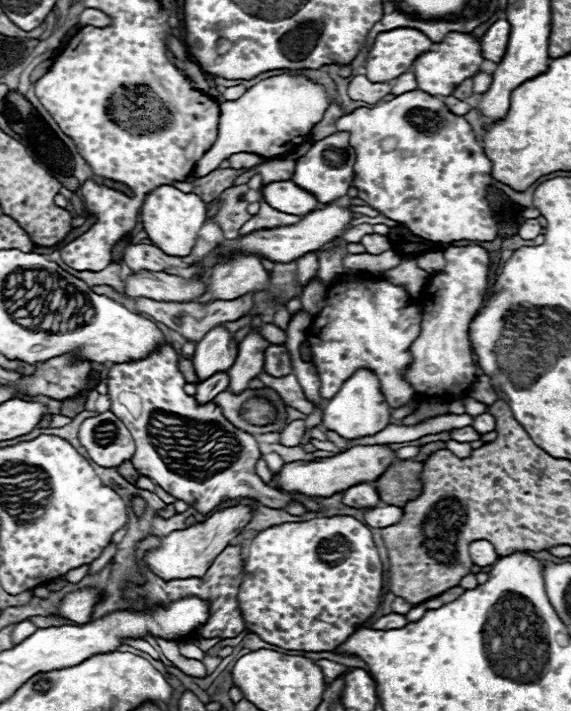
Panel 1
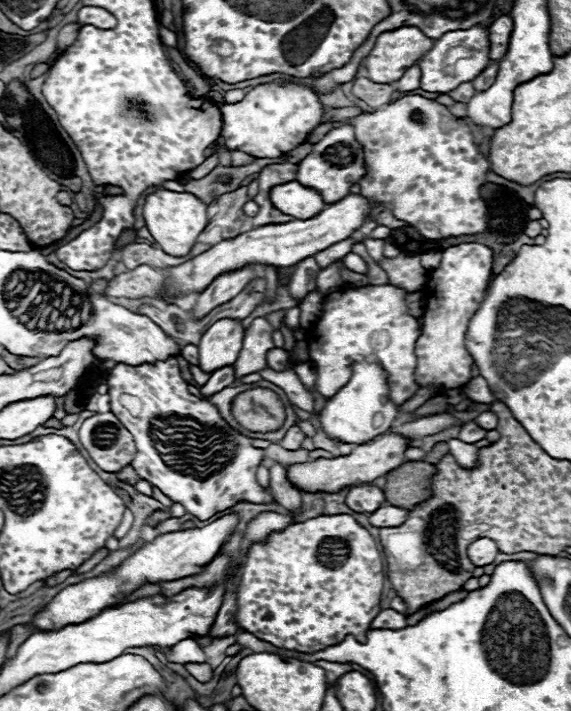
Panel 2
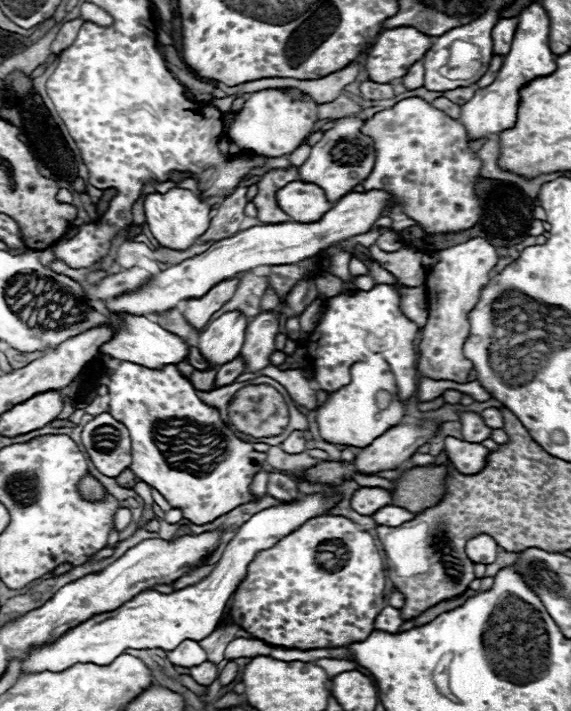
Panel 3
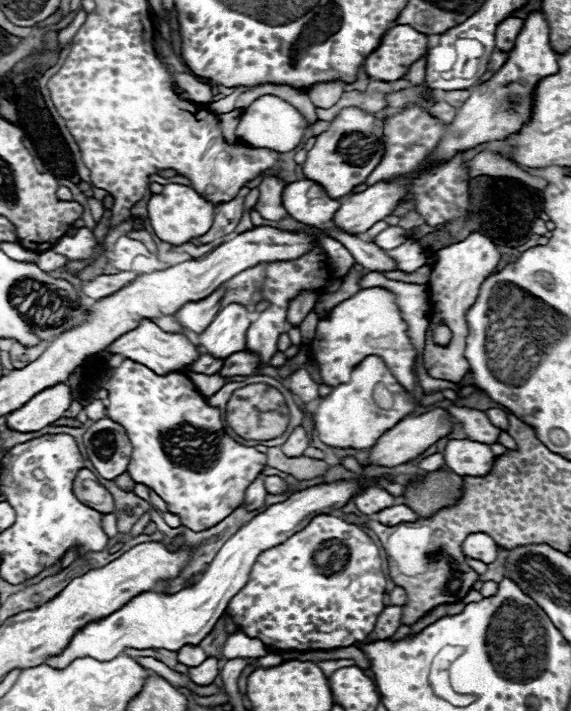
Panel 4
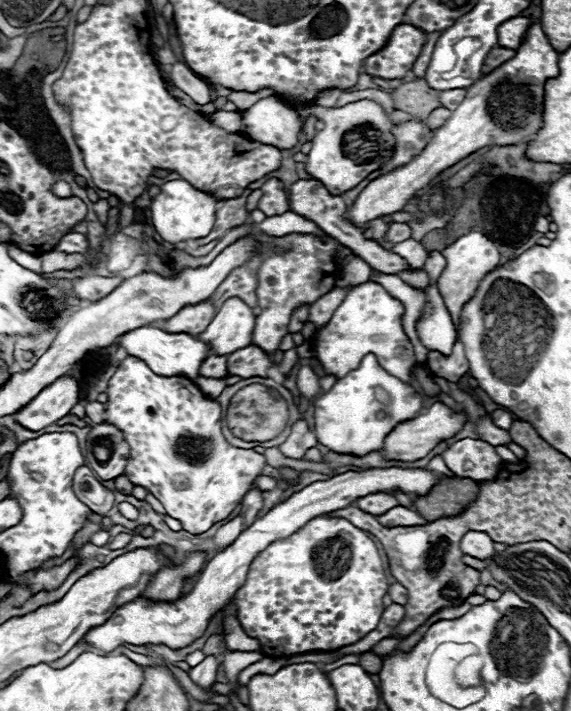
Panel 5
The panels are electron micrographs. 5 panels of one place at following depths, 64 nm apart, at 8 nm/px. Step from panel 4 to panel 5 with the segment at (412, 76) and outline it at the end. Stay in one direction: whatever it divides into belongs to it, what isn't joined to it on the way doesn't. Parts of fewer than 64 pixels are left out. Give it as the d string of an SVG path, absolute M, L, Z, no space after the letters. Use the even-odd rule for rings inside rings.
M430 32L430 34L428 34L428 40L426 40L426 44L424 44L424 48L422 48L422 54L418 56L418 60L416 60L414 66L412 66L412 76L414 76L414 78L424 78L438 34L440 34L440 32Z

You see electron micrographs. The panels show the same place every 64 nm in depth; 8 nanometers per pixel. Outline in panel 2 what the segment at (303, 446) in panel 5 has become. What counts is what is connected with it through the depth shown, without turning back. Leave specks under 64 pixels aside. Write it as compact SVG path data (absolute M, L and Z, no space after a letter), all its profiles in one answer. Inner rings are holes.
M292 426L288 428L286 436L280 440L280 446L284 446L286 450L298 450L302 446L302 440L304 440L304 432L300 430L300 426Z

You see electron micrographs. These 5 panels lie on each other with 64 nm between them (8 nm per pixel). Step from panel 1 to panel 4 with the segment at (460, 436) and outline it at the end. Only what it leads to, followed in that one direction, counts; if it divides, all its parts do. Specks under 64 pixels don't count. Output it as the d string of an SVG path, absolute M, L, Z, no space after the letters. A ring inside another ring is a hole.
M454 404L448 407L448 411L464 426L466 436L472 438L474 442L484 442L484 444L496 442L500 428L492 426L492 422L488 420L488 416L484 412L470 410L470 408L459 408Z

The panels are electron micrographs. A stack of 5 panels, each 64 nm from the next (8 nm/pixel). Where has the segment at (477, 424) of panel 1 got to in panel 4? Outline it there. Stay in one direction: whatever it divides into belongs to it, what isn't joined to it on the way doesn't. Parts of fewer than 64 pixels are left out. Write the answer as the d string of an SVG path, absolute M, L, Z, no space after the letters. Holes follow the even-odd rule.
M488 408L486 414L488 414L490 422L492 422L496 428L500 428L500 430L506 430L506 428L508 428L508 418L506 418L506 412L504 412L504 410L500 410L500 408Z

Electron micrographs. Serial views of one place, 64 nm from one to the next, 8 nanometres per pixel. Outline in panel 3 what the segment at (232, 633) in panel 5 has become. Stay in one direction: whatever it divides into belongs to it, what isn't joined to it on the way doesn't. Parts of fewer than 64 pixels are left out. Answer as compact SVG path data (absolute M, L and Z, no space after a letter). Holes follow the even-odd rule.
M236 638L236 640L232 640L232 642L226 646L224 656L226 656L228 660L240 658L240 656L248 656L248 658L252 658L252 656L256 656L256 654L268 654L268 652L266 652L266 648L268 648L268 646L264 646L264 648L260 648L260 646L258 646L256 650L252 650L252 640Z

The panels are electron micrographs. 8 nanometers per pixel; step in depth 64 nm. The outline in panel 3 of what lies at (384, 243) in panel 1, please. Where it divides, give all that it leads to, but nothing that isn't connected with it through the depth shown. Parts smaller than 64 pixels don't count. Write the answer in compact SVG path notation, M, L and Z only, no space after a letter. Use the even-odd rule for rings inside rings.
M372 244L370 252L372 252L372 258L376 258L376 262L396 278L396 284L416 288L426 282L422 254L416 248L400 248L398 252L382 252L376 244Z

